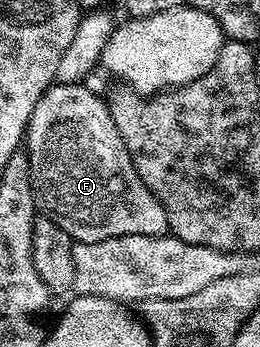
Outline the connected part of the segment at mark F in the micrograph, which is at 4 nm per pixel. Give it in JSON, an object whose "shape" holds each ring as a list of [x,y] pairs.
{"shape":[[[57,82],[50,86],[48,90],[45,90],[39,104],[35,104],[35,112],[31,112],[29,128],[25,131],[23,142],[27,147],[29,156],[28,178],[31,180],[31,188],[33,189],[33,202],[44,217],[55,220],[55,224],[59,224],[59,228],[63,228],[63,232],[67,232],[74,242],[98,242],[99,240],[107,240],[124,234],[155,236],[168,231],[169,225],[167,224],[165,210],[159,204],[156,196],[145,187],[139,172],[134,168],[129,149],[123,144],[123,136],[119,136],[119,128],[115,128],[115,120],[111,120],[108,101],[102,95],[100,98],[95,91],[88,90],[85,84],[81,82]]]}

